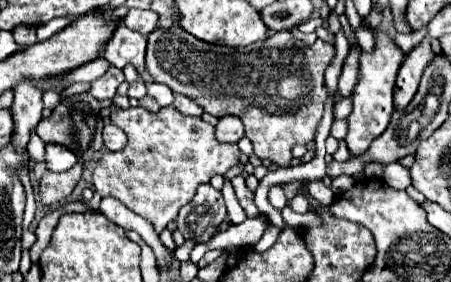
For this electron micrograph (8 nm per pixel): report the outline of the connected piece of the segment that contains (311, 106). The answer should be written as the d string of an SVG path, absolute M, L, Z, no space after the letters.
M176 23L170 29L156 29L148 35L148 51L146 65L148 73L158 83L168 85L176 93L184 93L192 97L196 103L204 107L206 113L214 117L236 115L244 123L244 133L254 145L254 155L266 161L276 163L278 167L286 167L292 159L292 145L306 145L314 139L316 125L322 119L322 109L326 101L326 87L322 85L324 69L334 57L334 47L326 41L318 39L314 45L306 45L290 35L290 31L280 31L268 37L266 41L252 43L248 47L220 47L208 45L204 41L196 41L190 33L184 33Z

